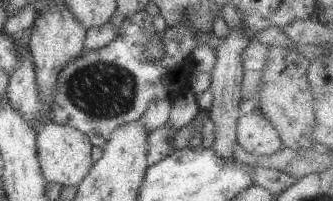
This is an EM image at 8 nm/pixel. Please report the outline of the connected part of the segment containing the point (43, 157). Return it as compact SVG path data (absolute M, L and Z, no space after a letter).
M46 122L35 133L36 157L39 161L40 171L44 181L64 185L78 185L82 178L89 172L93 164L90 158L92 145L84 133L70 125L58 125Z

